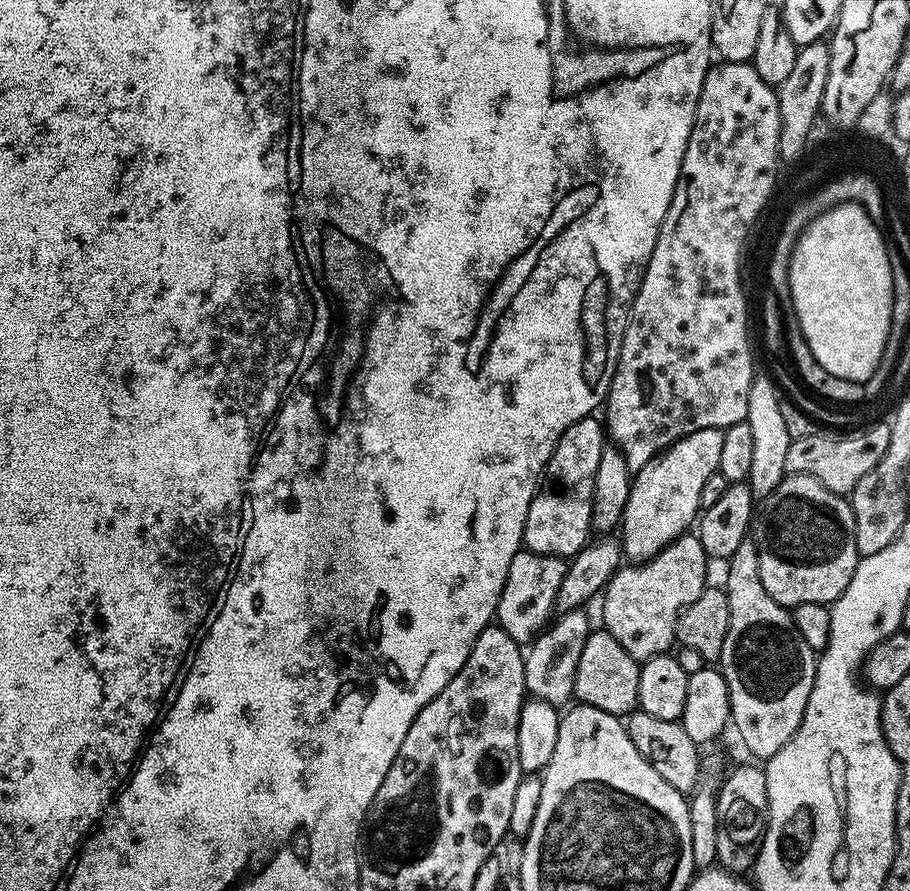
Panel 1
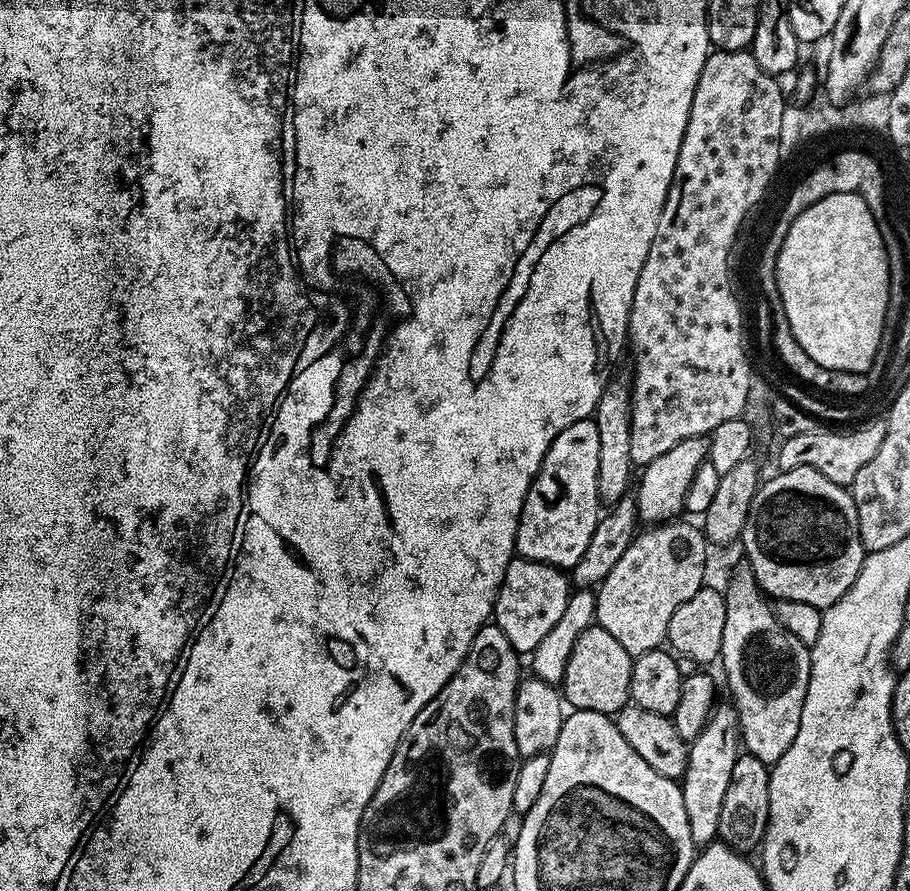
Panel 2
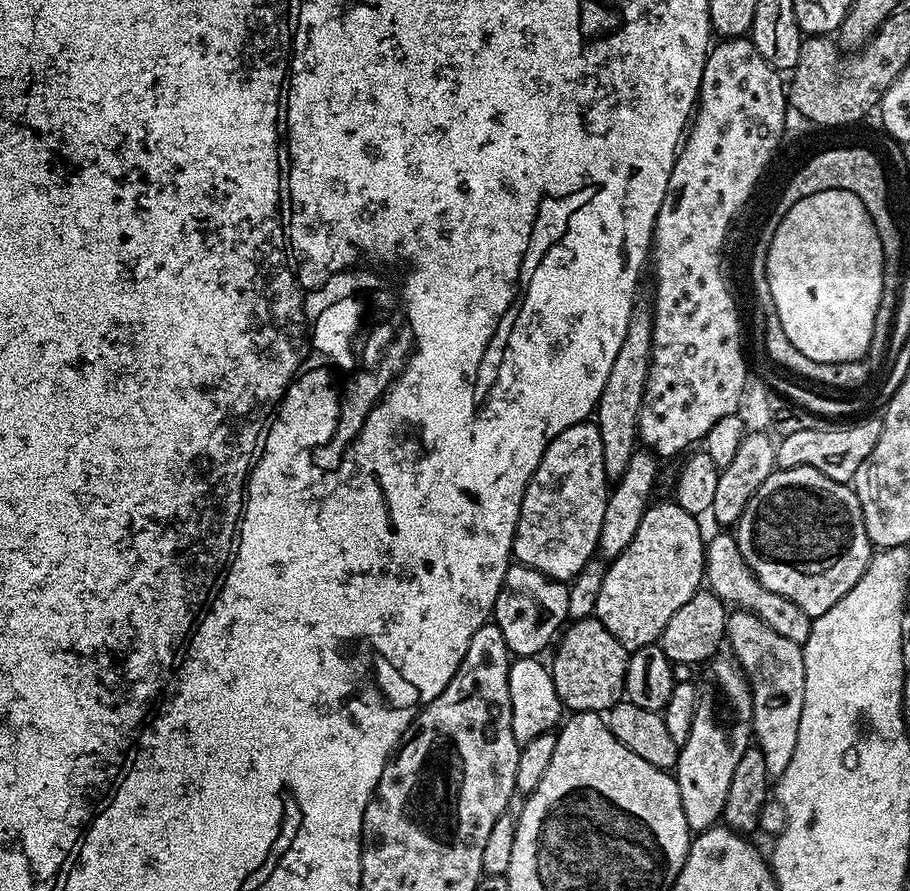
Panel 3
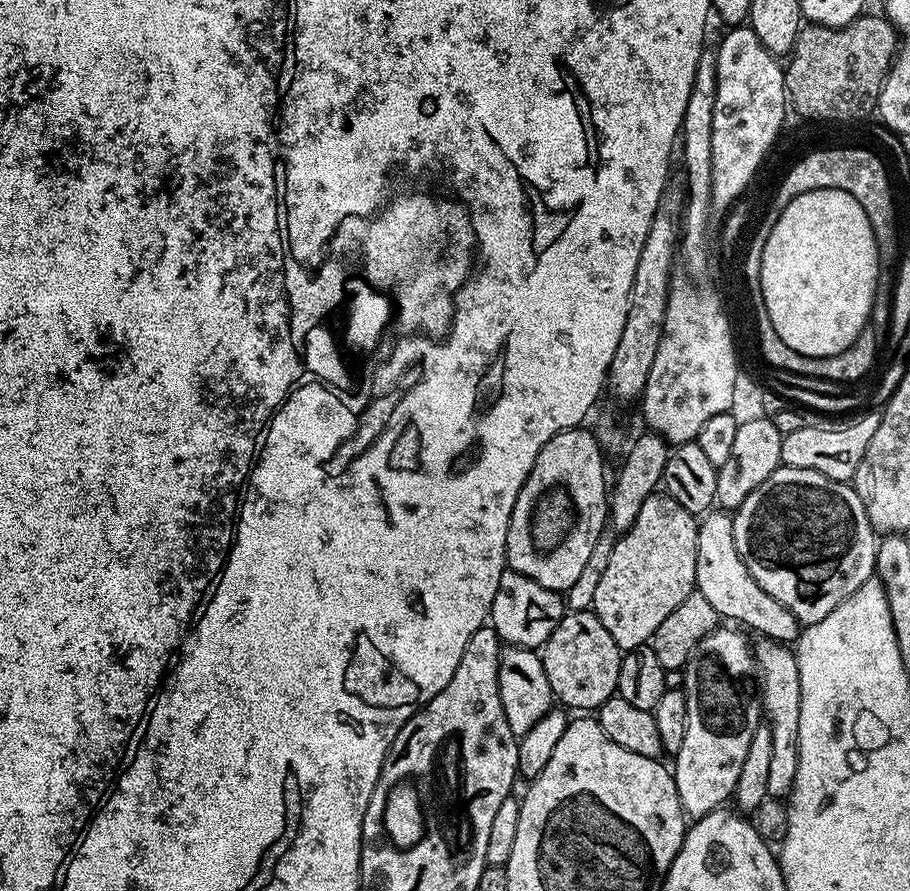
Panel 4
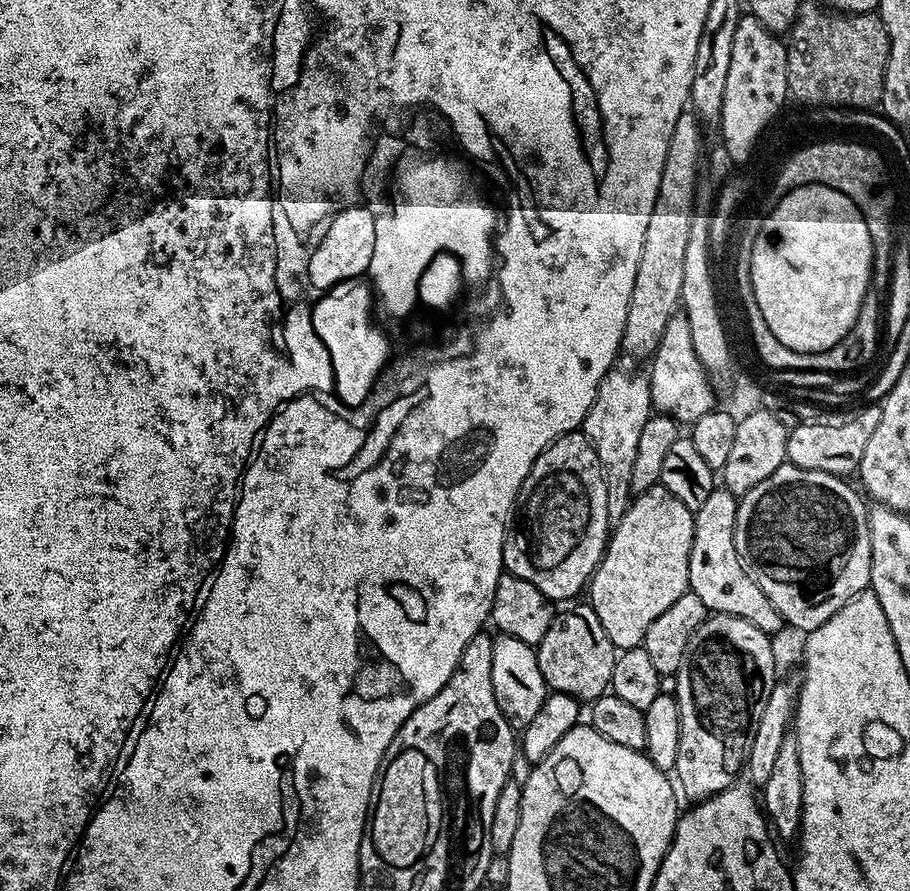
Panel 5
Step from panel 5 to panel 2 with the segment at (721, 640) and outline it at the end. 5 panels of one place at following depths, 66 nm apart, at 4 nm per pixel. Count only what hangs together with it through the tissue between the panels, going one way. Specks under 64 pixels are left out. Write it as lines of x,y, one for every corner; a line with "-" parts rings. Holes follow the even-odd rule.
728,702
717,703
702,734
698,734
698,738
694,738
688,745
688,765
680,784
682,802
686,806
686,822
690,822
690,838
693,844
707,846
717,839
718,814
722,814
726,786
730,786
730,773
741,754
740,719
735,707

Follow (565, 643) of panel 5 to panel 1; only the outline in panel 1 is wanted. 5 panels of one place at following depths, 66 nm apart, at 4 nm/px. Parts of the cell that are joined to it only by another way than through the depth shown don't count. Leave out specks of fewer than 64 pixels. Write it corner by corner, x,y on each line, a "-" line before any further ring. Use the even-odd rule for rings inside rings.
592,630
582,648
577,674
574,675
573,697
581,704
589,704
598,710
606,710
606,714
624,718
638,705
638,674
640,673
641,661
631,656
618,638
614,638
606,630
599,631

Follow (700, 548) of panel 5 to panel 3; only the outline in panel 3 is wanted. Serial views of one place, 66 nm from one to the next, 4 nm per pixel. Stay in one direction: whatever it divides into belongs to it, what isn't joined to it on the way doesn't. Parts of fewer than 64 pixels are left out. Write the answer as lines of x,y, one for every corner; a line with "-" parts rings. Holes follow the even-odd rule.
728,530
717,532
713,540
711,537
707,541
704,553
704,579
707,591
713,592
718,599
724,601
725,605
752,612
758,618
762,618
766,626
782,634
782,638
803,646
806,638
810,638
813,617
808,616
806,610
802,610
802,606
790,602
790,598
782,598
782,594
774,594
774,590
766,590
762,582
758,582
750,566
744,563
742,554
736,545
735,535

